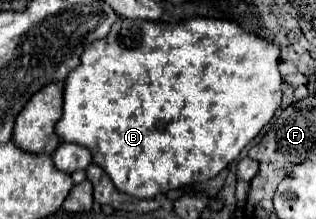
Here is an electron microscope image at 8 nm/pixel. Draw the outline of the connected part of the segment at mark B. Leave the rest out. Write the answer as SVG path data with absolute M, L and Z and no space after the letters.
M119 18L119 22L111 26L109 34L103 40L95 40L83 50L81 64L67 74L63 88L63 116L55 126L55 134L59 136L61 142L85 146L93 154L93 162L109 174L119 192L135 198L155 198L157 194L165 194L167 190L215 178L229 162L233 162L239 156L239 152L273 118L275 110L281 104L281 88L283 88L283 78L279 74L279 46L255 38L245 30L239 30L239 26L235 26L233 22L191 18L171 26L155 26L155 22L135 22Z

